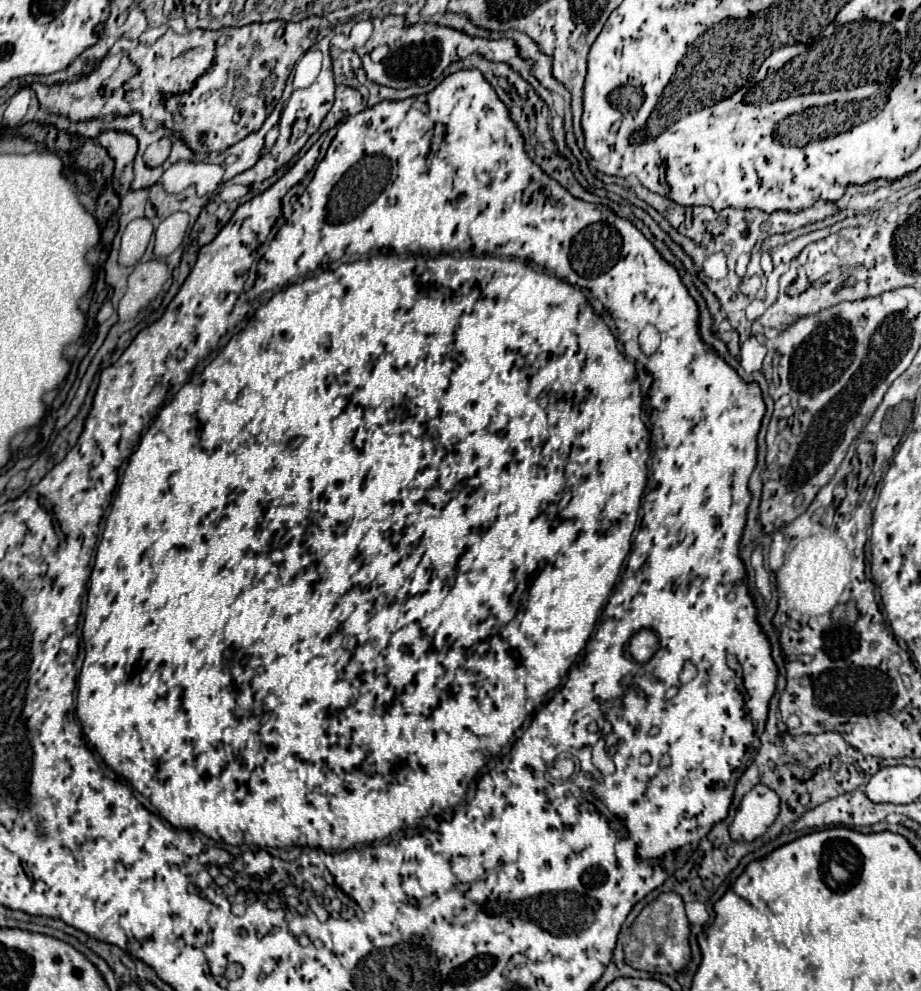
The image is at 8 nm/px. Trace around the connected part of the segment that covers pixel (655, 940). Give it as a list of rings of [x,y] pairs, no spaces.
[[[660,894],[634,920],[630,942],[624,946],[624,960],[636,970],[672,974],[690,962],[690,922],[684,914],[684,902],[678,894]]]

